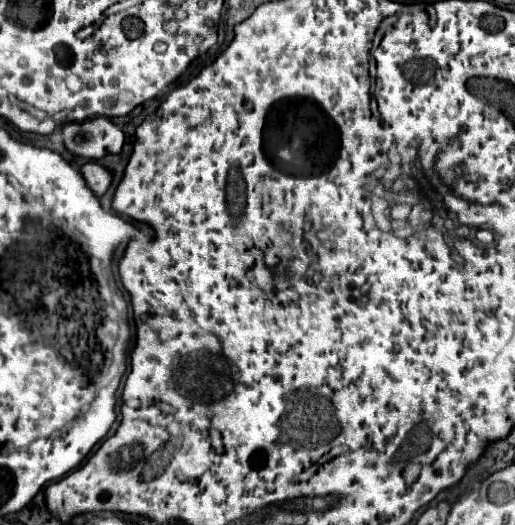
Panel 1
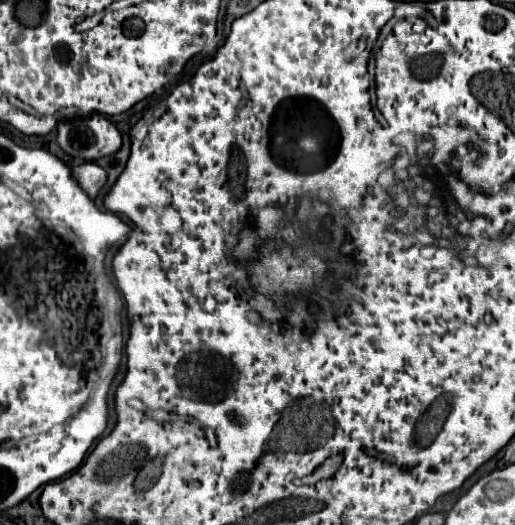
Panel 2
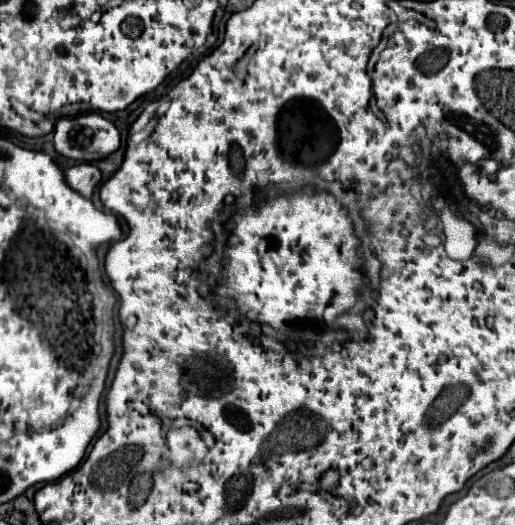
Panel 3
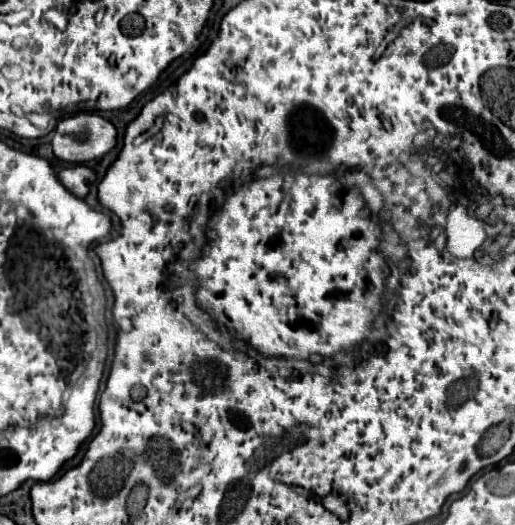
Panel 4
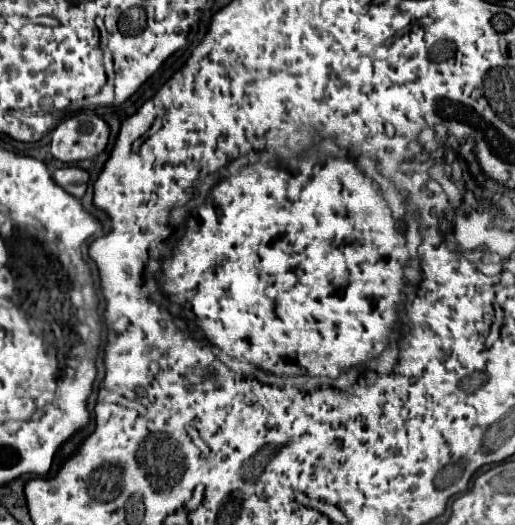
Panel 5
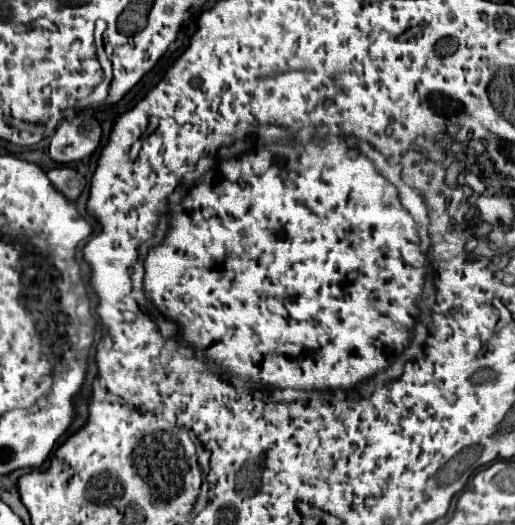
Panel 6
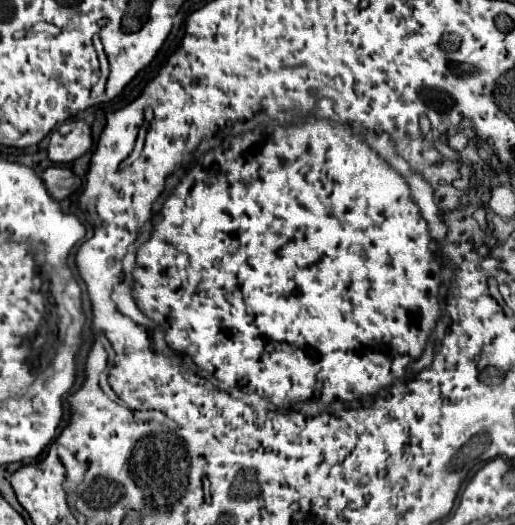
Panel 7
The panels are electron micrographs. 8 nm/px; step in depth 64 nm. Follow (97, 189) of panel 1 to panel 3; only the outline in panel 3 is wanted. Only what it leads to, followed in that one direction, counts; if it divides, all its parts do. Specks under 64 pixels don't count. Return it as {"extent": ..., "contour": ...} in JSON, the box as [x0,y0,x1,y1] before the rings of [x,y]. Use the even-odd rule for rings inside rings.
{"extent":[66,164,102,198],"contour":[[[76,164],[70,170],[66,170],[66,180],[84,198],[92,198],[94,188],[102,180],[102,172],[94,164]]]}

